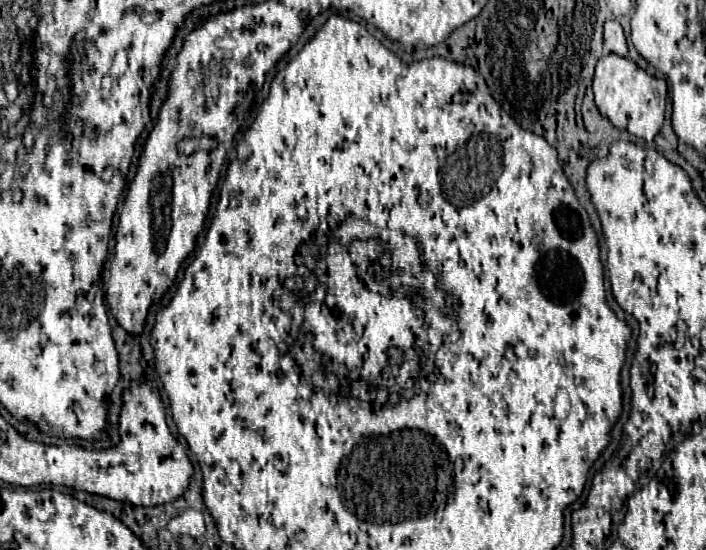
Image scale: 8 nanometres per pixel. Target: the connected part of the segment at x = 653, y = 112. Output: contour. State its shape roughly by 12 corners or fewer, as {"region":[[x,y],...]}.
{"region":[[610,53],[592,87],[602,117],[654,141],[668,99],[664,79]]}

